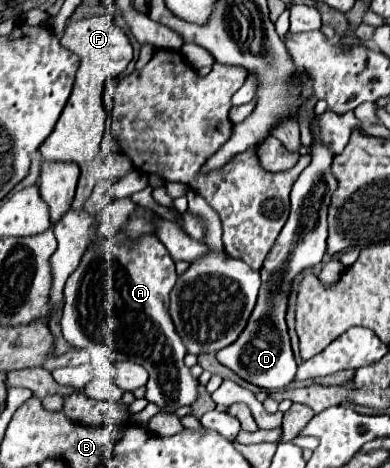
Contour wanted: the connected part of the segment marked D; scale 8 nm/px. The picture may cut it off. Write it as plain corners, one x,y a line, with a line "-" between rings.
315,139
311,147
311,163
299,175
291,191
291,213
281,229
275,245
271,247
263,267
261,267
261,289
255,311
243,331
243,335
229,347
217,353
217,361
237,373
251,385
263,389
283,389
287,387
297,373
297,363
289,345
285,311
287,311
287,295
291,289
291,281
297,273
307,267
321,263
327,249
327,207
333,191
337,189
337,181
331,173
331,161
335,153
321,139

